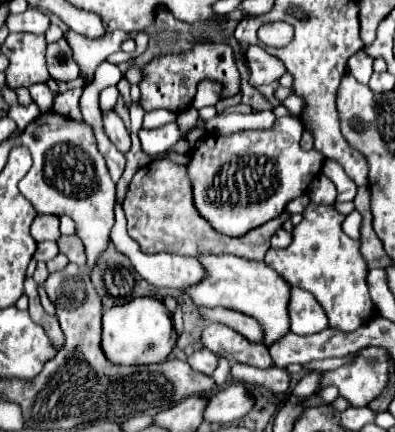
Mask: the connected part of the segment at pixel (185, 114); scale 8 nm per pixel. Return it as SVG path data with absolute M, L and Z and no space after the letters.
M190 106L188 110L186 109L178 113L176 121L180 127L183 137L185 137L187 132L194 127L198 118L198 111L193 106Z

